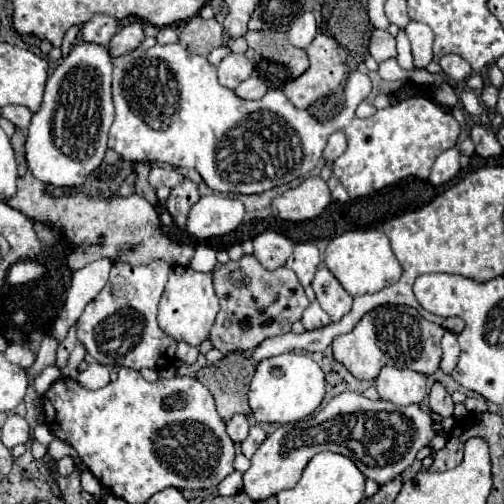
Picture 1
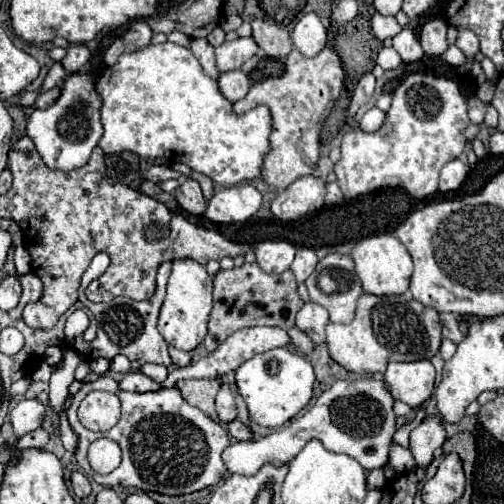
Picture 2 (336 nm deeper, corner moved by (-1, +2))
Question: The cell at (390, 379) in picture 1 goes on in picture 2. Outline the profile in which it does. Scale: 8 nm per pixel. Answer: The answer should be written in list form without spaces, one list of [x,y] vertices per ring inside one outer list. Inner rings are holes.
[[[429,360],[391,362],[383,378],[395,400],[419,408],[433,392],[435,368]]]

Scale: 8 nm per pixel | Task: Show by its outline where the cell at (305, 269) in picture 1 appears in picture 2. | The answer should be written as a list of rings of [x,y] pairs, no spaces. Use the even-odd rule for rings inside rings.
[[[299,247],[297,254],[295,254],[295,260],[293,260],[293,264],[291,264],[291,272],[293,272],[295,280],[297,280],[297,282],[305,282],[307,276],[315,270],[318,261],[314,248]]]

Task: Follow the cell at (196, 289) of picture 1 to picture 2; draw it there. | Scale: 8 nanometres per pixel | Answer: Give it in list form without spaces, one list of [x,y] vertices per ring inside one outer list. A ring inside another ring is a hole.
[[[175,260],[173,272],[169,276],[167,284],[167,296],[159,312],[159,324],[157,330],[165,338],[165,342],[179,350],[195,350],[205,334],[207,334],[207,320],[211,314],[211,290],[213,290],[213,278],[209,278],[203,264],[195,260]]]

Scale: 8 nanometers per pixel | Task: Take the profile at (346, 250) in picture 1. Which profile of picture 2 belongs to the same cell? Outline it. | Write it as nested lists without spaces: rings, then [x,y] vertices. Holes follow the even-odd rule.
[[[379,234],[361,240],[351,258],[355,260],[355,272],[363,282],[363,290],[375,296],[391,296],[391,294],[405,294],[409,290],[409,280],[413,274],[413,262],[407,248],[401,244],[399,238],[393,234]]]

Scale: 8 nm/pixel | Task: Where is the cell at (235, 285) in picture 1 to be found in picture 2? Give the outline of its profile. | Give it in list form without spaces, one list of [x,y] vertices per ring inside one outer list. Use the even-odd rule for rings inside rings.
[[[243,264],[241,268],[219,270],[213,284],[213,312],[209,320],[209,332],[203,340],[207,352],[213,352],[227,336],[247,326],[279,326],[289,330],[295,326],[295,314],[303,306],[291,270],[269,276],[257,264]]]

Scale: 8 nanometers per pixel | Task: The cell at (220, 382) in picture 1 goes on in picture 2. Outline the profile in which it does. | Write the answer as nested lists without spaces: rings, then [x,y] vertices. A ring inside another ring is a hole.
[[[179,380],[175,388],[181,392],[181,396],[191,404],[203,410],[209,418],[217,420],[217,410],[215,410],[215,394],[219,390],[217,380]]]

